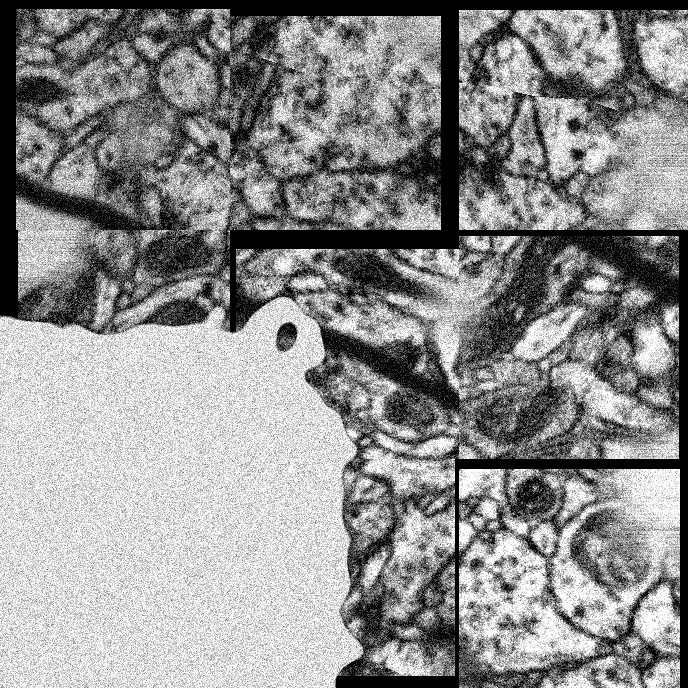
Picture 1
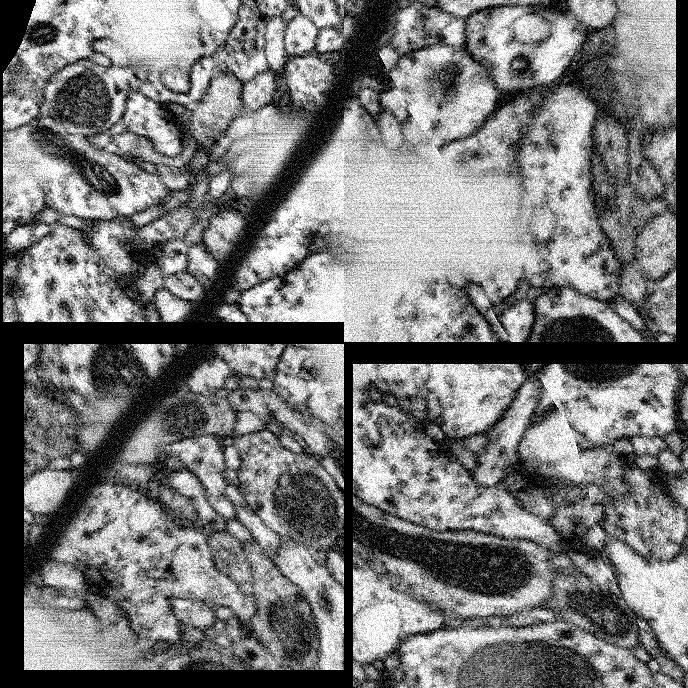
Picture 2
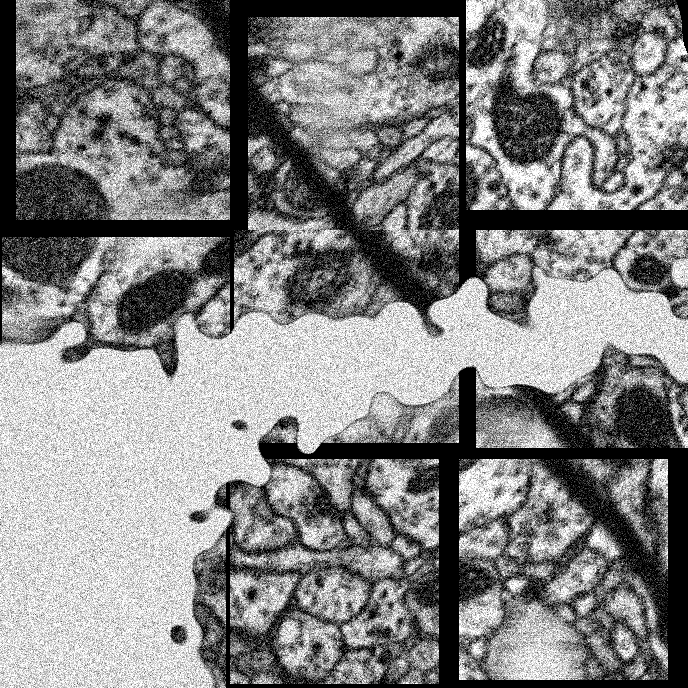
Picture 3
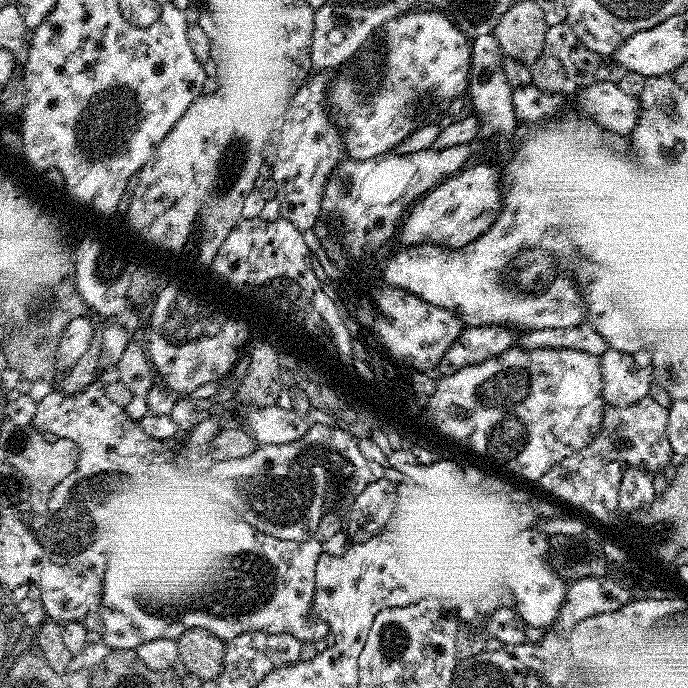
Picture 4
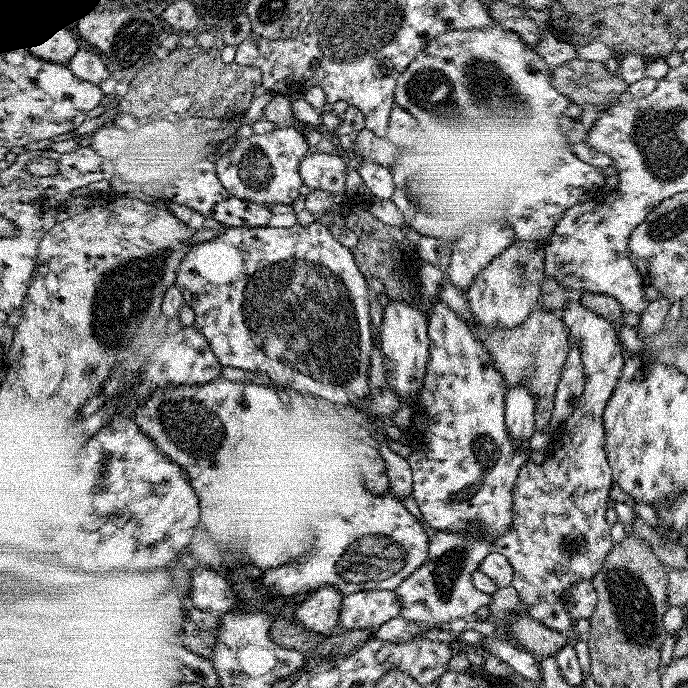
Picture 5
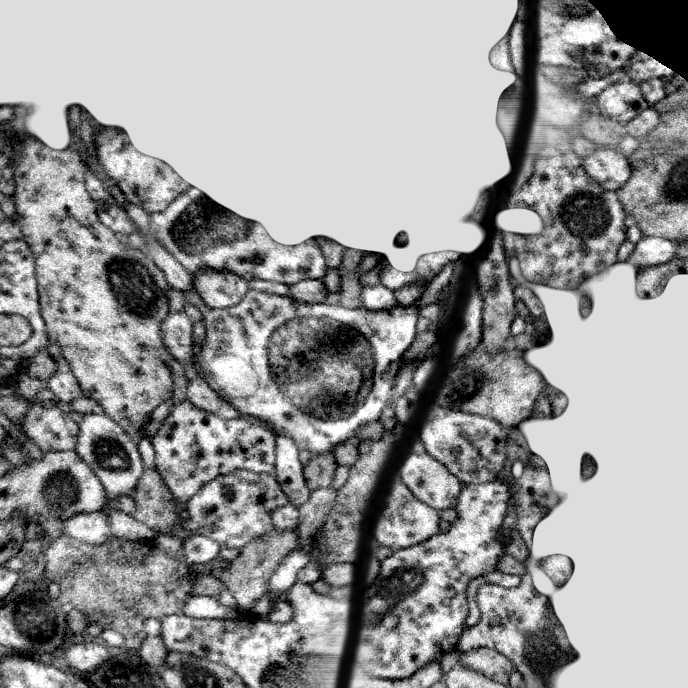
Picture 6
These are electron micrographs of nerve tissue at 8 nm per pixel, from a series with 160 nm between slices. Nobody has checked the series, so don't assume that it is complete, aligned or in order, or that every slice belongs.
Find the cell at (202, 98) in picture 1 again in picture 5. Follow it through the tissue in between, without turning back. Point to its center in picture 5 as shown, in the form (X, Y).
(539, 350)

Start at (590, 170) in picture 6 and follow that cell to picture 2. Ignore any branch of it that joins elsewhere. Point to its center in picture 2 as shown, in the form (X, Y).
(299, 34)

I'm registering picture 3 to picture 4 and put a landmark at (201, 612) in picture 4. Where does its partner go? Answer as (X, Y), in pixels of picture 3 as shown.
(534, 78)

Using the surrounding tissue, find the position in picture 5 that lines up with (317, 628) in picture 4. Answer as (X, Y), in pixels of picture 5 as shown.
(606, 176)

